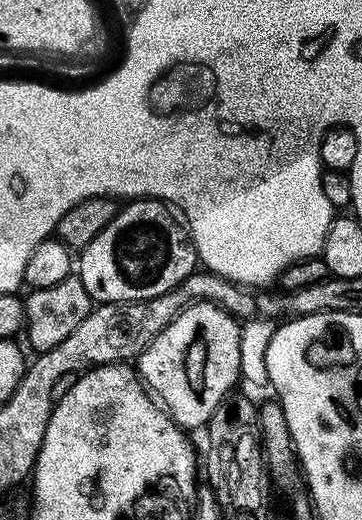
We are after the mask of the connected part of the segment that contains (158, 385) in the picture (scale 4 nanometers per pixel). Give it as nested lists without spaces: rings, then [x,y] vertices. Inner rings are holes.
[[[196,302],[193,306],[186,307],[173,322],[166,324],[166,328],[158,332],[158,336],[140,353],[138,373],[144,385],[159,399],[163,409],[171,414],[177,426],[185,431],[192,432],[195,426],[207,427],[214,408],[218,408],[222,399],[233,393],[232,385],[241,381],[241,329],[241,323],[230,312],[209,302]]]

